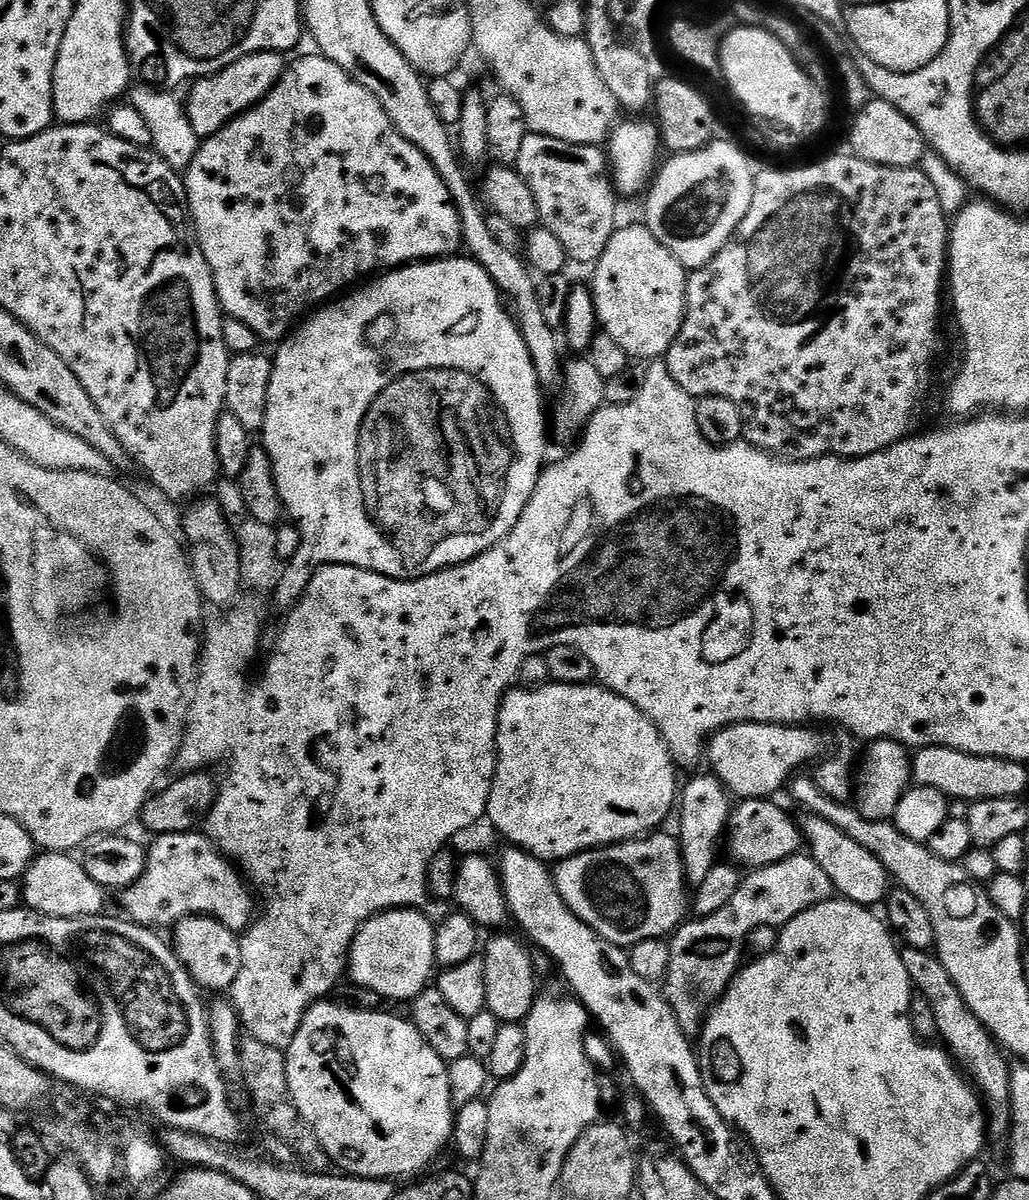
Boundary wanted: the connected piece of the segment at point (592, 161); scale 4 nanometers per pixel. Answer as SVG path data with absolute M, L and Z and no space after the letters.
M529 134L522 142L515 169L530 186L538 202L540 224L562 242L569 261L595 265L618 227L616 200L610 165L603 147L571 144L558 138Z

